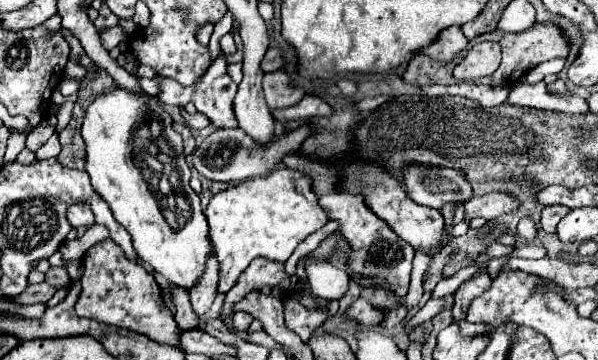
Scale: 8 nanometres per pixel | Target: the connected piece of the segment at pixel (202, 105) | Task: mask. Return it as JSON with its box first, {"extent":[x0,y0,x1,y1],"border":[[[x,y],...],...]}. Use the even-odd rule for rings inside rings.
{"extent":[154,51,236,127],"border":[[[220,51],[220,55],[214,61],[214,67],[208,69],[208,73],[204,73],[204,77],[200,81],[196,81],[194,85],[180,85],[174,79],[168,77],[154,77],[154,81],[158,83],[160,95],[158,99],[162,99],[164,105],[176,105],[176,107],[184,107],[186,103],[194,103],[196,109],[200,113],[204,113],[216,127],[236,127],[236,117],[232,113],[232,99],[236,95],[236,83],[230,79],[228,71],[226,71],[228,63],[226,63],[226,55]]]}

